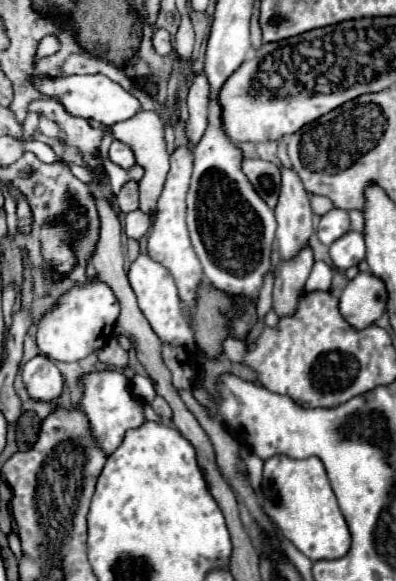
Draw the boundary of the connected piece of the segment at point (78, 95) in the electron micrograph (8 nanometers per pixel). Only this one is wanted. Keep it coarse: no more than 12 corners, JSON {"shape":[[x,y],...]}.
{"shape":[[33,74],[37,92],[71,116],[105,126],[127,120],[141,102],[97,76]]}

